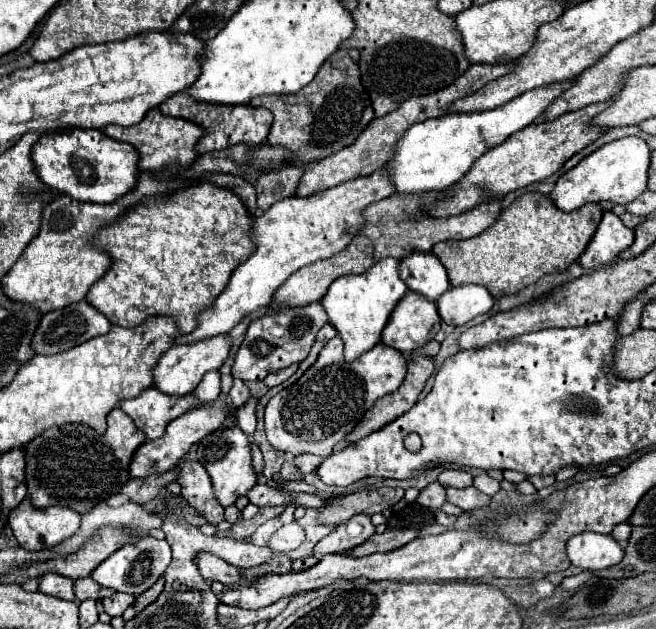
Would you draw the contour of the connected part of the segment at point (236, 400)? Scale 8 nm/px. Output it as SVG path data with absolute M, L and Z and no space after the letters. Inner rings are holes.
M235 380L233 388L231 388L231 392L229 392L229 398L231 398L231 402L233 402L235 408L241 408L241 406L245 406L245 402L251 398L251 392L249 392L249 388L245 386L243 380Z

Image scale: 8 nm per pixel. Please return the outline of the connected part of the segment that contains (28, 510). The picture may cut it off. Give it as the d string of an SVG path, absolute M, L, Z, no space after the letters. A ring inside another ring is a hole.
M25 498L11 514L9 524L17 542L25 550L41 550L63 542L79 530L81 514L71 508L33 508L29 498Z

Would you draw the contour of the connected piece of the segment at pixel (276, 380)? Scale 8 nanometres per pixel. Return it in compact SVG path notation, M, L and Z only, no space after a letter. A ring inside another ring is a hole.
M289 366L289 368L285 368L285 370L279 370L279 372L273 372L273 374L269 374L263 382L269 386L269 388L273 388L273 386L279 386L279 384L283 384L293 372L297 370L297 366Z

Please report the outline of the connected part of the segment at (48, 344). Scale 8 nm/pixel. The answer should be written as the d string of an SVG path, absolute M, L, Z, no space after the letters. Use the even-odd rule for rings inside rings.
M81 300L81 302L69 304L61 310L53 310L49 314L45 314L37 332L35 332L35 338L33 338L31 346L37 354L57 354L57 352L65 352L65 350L69 350L77 344L83 344L83 342L87 342L95 336L107 334L109 328L111 328L109 320L97 308L93 308L91 304Z

